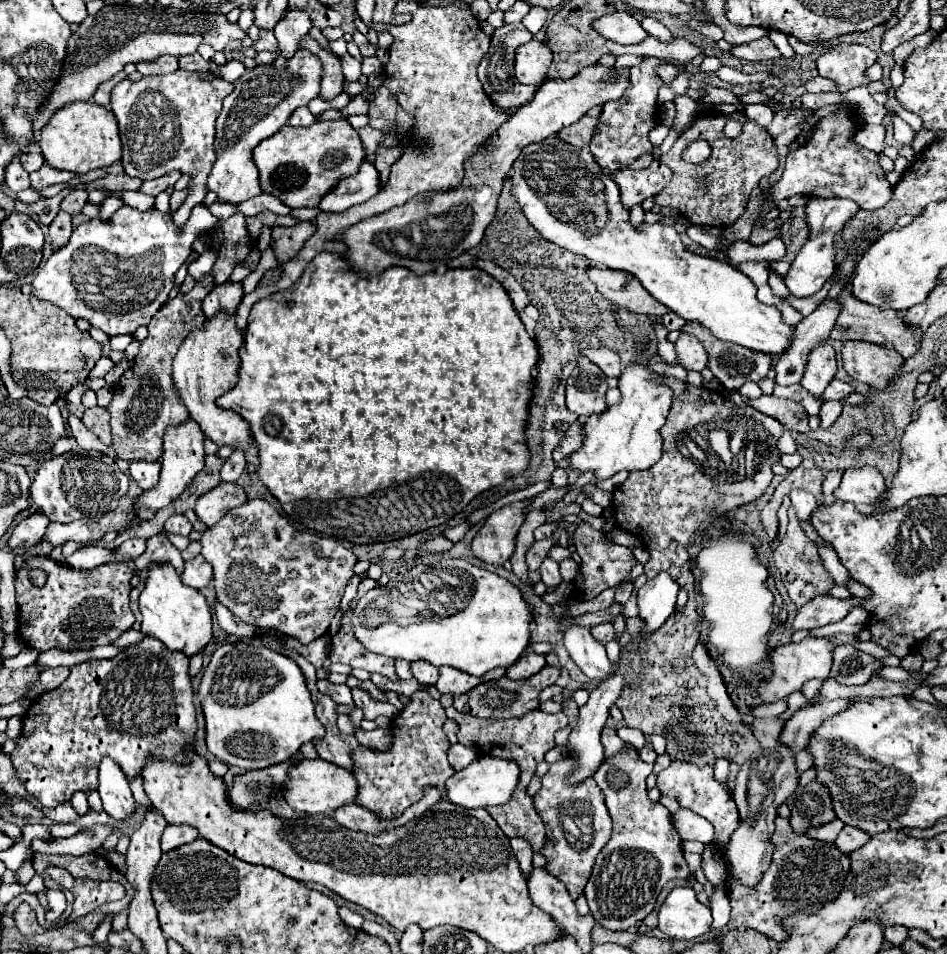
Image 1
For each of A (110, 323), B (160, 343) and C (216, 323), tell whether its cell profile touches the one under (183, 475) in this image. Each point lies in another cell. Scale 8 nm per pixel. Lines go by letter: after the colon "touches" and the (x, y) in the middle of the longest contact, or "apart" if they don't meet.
A: apart
B: touches (165, 433)
C: touches (199, 426)

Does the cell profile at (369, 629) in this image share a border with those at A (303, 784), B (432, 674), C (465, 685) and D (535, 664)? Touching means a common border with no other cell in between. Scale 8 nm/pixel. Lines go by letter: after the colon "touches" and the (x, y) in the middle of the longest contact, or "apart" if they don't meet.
A: apart
B: touches (427, 661)
C: touches (461, 670)
D: touches (518, 660)

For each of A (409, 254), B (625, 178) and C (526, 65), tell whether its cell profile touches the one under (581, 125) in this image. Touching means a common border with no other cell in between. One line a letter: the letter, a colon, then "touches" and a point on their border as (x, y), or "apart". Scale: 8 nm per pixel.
A: touches (571, 123)
B: apart
C: apart

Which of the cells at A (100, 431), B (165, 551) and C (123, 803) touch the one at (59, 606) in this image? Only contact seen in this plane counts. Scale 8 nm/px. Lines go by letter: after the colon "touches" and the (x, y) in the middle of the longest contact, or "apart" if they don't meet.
A: apart
B: touches (130, 581)
C: apart

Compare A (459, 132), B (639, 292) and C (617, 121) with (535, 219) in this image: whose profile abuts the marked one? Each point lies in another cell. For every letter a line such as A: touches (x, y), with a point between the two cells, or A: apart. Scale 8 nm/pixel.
A: apart
B: touches (637, 280)
C: touches (595, 159)

